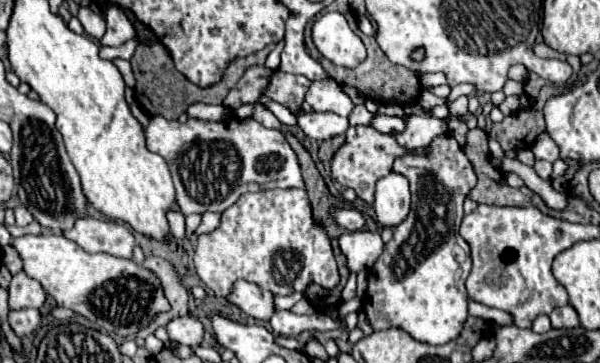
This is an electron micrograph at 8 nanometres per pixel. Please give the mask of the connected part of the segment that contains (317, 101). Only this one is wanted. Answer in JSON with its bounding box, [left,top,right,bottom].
[305,79,353,117]

